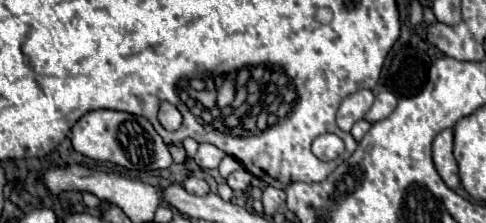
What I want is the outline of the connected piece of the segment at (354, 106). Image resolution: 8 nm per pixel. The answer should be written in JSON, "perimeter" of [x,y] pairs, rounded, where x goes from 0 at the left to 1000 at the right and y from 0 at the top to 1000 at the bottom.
{"perimeter":[[[741,399],[741,408],[716,426],[716,435],[704,453],[704,471],[695,480],[695,507],[691,507],[691,552],[695,552],[695,570],[700,570],[704,587],[720,587],[724,561],[728,561],[733,543],[741,543],[741,534],[749,525],[749,507],[761,489],[765,453],[770,453],[770,426],[765,426],[765,408],[757,408],[757,399]]]}

